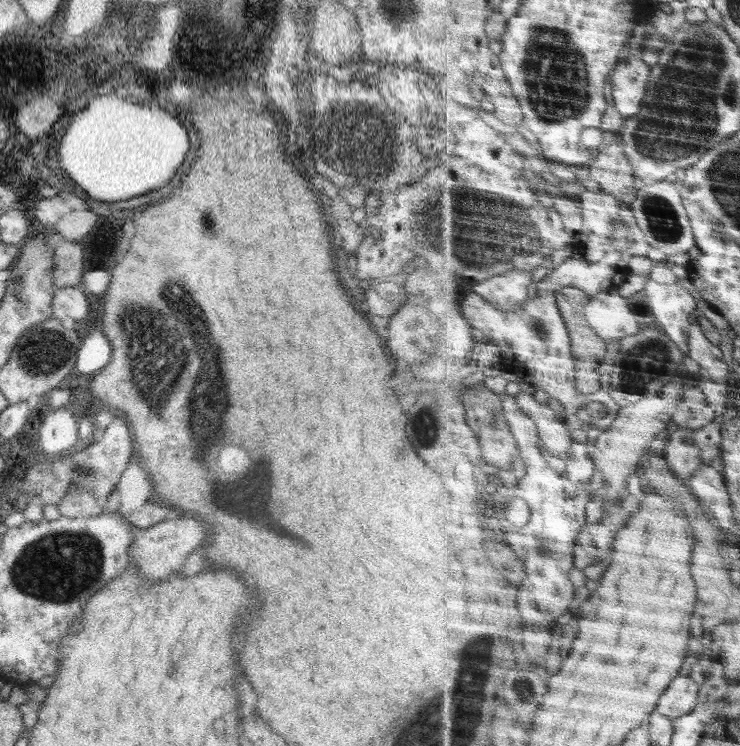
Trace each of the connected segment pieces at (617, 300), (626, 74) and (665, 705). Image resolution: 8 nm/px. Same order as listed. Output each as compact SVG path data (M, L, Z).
M618 288L603 290L588 304L588 320L596 332L606 340L612 341L636 336L641 329L640 322L635 321L628 300L620 294Z
M629 56L624 62L619 63L618 70L614 74L614 90L610 88L610 92L614 92L612 96L616 96L614 100L617 110L621 113L621 116L626 118L632 118L636 116L638 112L642 110L642 100L646 98L648 94L648 84L650 84L653 73L653 67L646 64L641 56L633 57Z
M680 675L671 686L661 699L658 712L674 719L690 714L699 705L701 684L689 676Z

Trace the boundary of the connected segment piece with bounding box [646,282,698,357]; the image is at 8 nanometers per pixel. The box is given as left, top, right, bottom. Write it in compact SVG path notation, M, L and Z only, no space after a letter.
M652 282L648 284L646 292L650 294L651 310L656 317L656 321L662 329L678 344L678 348L684 352L686 357L690 356L690 330L692 314L698 310L698 298L686 296L684 298L666 298L662 292L662 284Z

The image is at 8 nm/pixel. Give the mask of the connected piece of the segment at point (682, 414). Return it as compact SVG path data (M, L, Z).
M686 387L685 397L673 420L679 427L700 430L714 421L714 418L717 418L716 414L704 391L699 387Z

